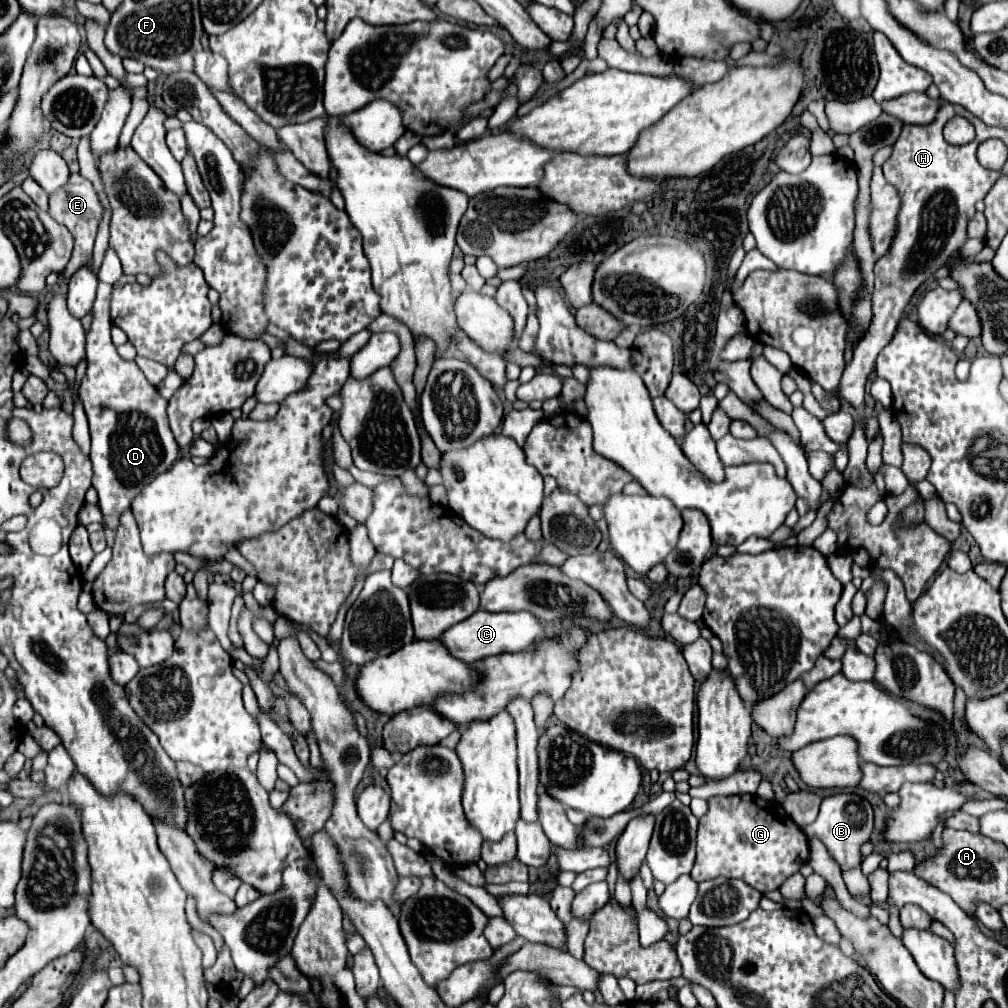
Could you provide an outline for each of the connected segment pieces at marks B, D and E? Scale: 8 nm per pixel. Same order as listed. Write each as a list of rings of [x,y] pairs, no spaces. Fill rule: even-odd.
[[[853,793],[831,795],[823,799],[817,819],[811,825],[807,825],[803,831],[809,839],[819,839],[827,847],[829,855],[839,863],[841,871],[849,871],[859,867],[863,861],[861,845],[869,841],[873,833],[873,809],[867,799]]]
[[[99,281],[93,323],[87,333],[87,371],[79,387],[79,397],[89,419],[93,487],[99,493],[103,531],[107,545],[113,545],[119,515],[131,507],[131,499],[153,475],[167,471],[177,461],[179,447],[167,427],[167,401],[145,379],[137,363],[123,361],[111,343],[109,305],[111,285]]]
[[[71,173],[69,175],[69,181],[59,187],[57,191],[53,191],[49,195],[49,215],[57,221],[57,223],[63,223],[75,237],[75,249],[73,249],[73,255],[71,255],[71,261],[67,263],[67,267],[61,271],[63,279],[69,281],[73,277],[73,273],[79,269],[79,267],[85,267],[87,261],[91,259],[91,253],[93,253],[93,243],[95,243],[95,235],[97,235],[97,227],[99,227],[99,221],[103,217],[103,205],[99,201],[99,195],[95,193],[91,181],[87,181],[85,177],[81,177],[79,173]]]

